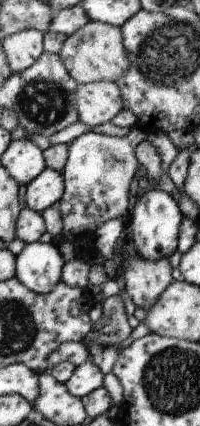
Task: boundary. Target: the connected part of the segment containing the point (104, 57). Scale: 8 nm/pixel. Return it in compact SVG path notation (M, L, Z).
M88 21L77 31L66 36L58 51L67 73L77 84L115 82L128 68L128 59L122 44L120 27Z

